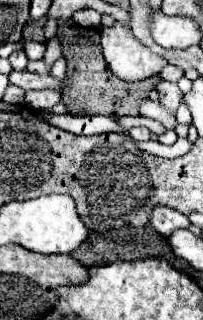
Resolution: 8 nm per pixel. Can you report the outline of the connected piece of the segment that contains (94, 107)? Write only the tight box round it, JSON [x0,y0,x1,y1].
[57,19,159,117]

